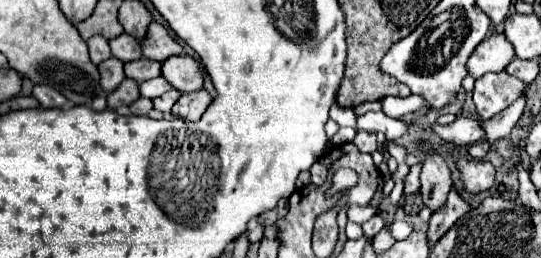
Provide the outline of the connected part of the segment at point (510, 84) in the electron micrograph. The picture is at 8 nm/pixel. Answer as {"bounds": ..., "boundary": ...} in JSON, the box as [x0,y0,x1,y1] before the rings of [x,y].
{"bounds":[473,71,525,121],"boundary":[[[505,71],[487,73],[475,81],[473,103],[483,121],[507,109],[525,89],[525,83]]]}

